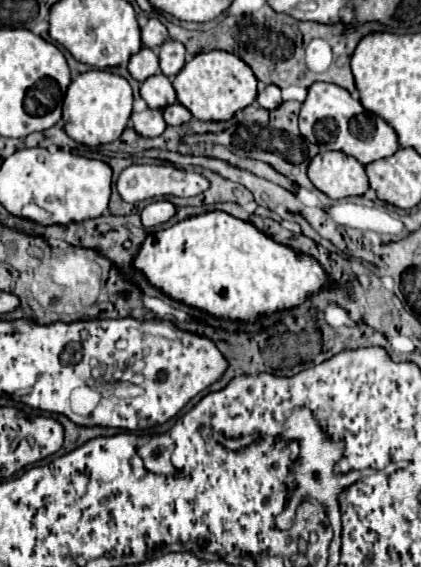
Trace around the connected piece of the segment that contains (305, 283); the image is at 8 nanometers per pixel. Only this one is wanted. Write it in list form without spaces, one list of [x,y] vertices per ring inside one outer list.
[[[222,211],[196,215],[178,221],[168,229],[150,233],[142,243],[138,257],[134,259],[134,267],[138,267],[152,285],[168,293],[172,299],[208,311],[210,315],[222,319],[238,319],[238,321],[254,321],[260,315],[296,307],[310,293],[330,283],[316,259],[306,255],[296,255],[292,249],[278,245],[274,239],[260,233],[254,225],[240,221]]]

